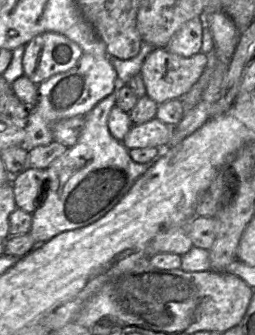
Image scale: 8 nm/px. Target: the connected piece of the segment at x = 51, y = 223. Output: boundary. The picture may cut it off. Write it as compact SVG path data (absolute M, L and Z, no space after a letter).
M116 90L99 101L85 116L84 128L75 145L69 147L48 166L44 196L40 206L32 214L29 233L37 244L45 243L54 236L68 230L87 226L110 211L130 190L134 182L146 172L151 163L136 163L129 155L129 149L116 140L108 129L108 116L116 103Z

